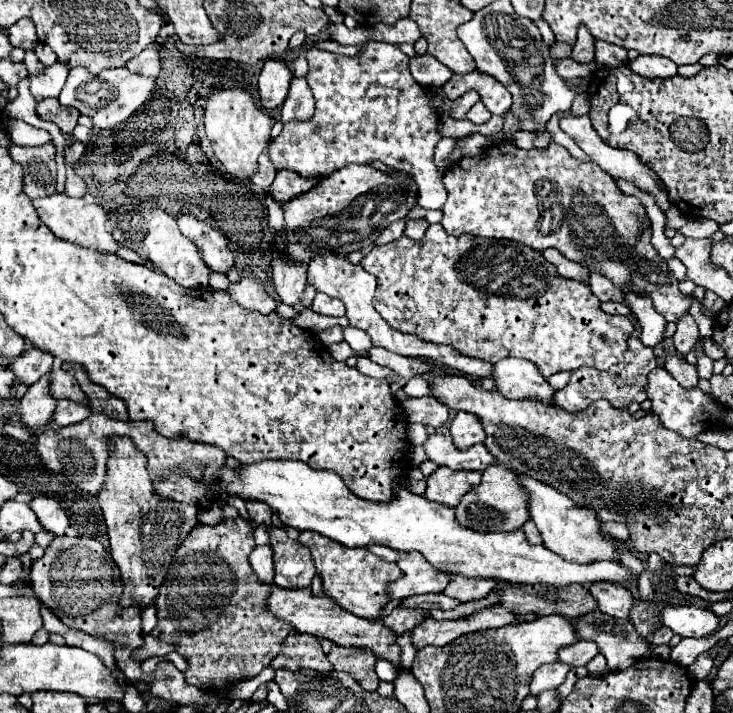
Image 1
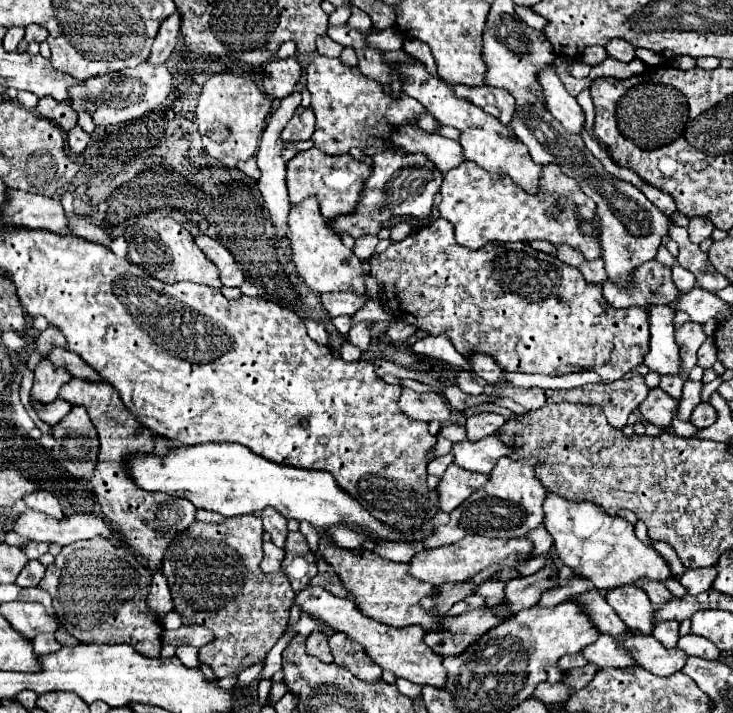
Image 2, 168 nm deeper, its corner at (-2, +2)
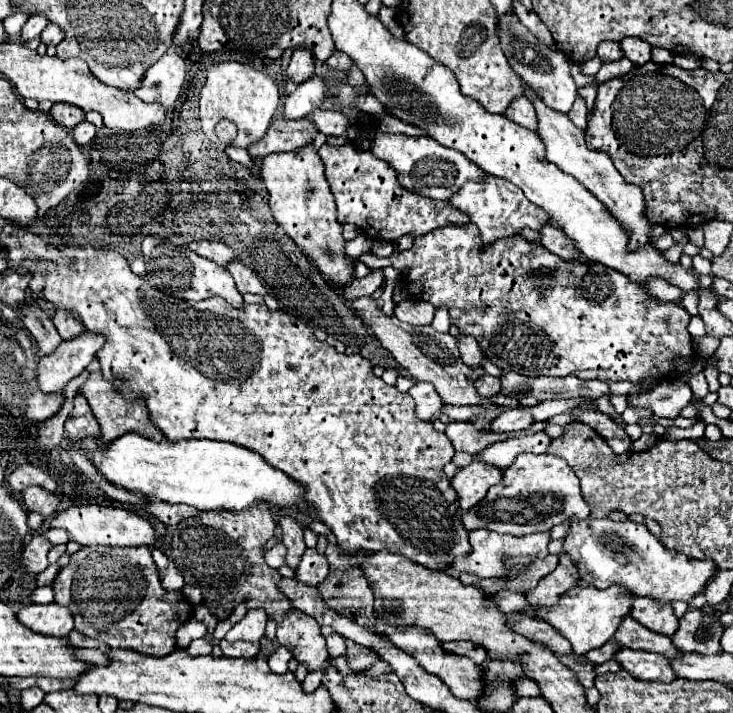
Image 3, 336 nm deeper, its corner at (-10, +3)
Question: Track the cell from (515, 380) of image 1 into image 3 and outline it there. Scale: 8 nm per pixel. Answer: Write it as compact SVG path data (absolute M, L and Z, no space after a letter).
M451 325L451 329L449 329L449 333L459 339L457 345L459 345L463 363L469 365L469 367L475 367L475 369L479 369L479 371L483 373L483 361L485 361L487 357L485 357L485 353L479 349L479 343L475 341L475 337L465 337L465 335L461 335L459 329L455 329L453 325Z

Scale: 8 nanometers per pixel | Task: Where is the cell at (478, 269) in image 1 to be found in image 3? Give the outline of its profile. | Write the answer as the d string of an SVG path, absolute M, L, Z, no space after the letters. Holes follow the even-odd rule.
M467 223L467 225L445 225L443 229L435 229L435 233L427 233L427 237L417 237L413 249L409 251L401 251L401 253L393 253L389 257L389 265L395 267L401 273L403 279L403 287L407 289L409 299L413 301L427 301L431 303L435 309L439 309L441 305L445 305L449 309L449 317L451 323L467 335L473 335L481 349L485 351L485 355L489 357L491 363L495 363L501 369L511 369L515 373L523 373L529 377L539 377L539 375L551 375L551 377L565 377L565 375L577 375L583 379L599 379L599 381L645 381L651 379L659 373L669 373L673 369L673 359L677 357L693 357L693 347L691 347L691 335L687 331L689 319L691 315L677 303L657 303L651 295L647 295L637 283L629 281L627 277L623 277L623 273L601 265L601 263L583 263L583 261L565 261L559 259L557 255L547 253L547 249L543 249L541 243L529 243L521 237L509 237L509 239L499 239L493 241L491 245L483 245L479 241L479 229L475 229L475 225ZM535 261L540 262L540 266L535 267ZM537 272L537 273L535 273Z

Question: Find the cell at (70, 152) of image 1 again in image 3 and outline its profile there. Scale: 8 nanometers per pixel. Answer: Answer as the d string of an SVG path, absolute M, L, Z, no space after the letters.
M81 121L75 129L73 129L73 137L77 141L77 145L89 145L91 139L95 137L95 125L91 125L89 121Z

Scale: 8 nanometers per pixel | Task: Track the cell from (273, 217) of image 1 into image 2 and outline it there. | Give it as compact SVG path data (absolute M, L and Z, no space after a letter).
M297 86L287 98L283 98L279 102L279 108L271 114L267 126L265 126L265 132L261 136L261 146L259 146L259 152L257 152L257 166L261 170L261 178L257 180L257 188L261 190L263 194L263 200L273 216L273 224L275 224L275 230L277 230L277 236L279 236L279 242L281 246L285 248L287 252L287 258L291 258L291 248L289 248L289 242L285 238L285 230L287 230L287 210L289 210L289 196L287 196L287 186L285 186L285 170L287 170L287 162L283 160L283 140L281 140L281 130L287 126L287 122L293 118L295 110L299 108L301 104L301 88Z

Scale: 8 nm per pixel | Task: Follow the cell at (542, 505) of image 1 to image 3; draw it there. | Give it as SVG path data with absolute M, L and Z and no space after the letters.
M571 519L567 537L563 539L565 553L579 569L579 577L599 589L609 585L623 585L633 595L647 595L665 603L675 599L689 601L693 595L705 589L717 567L713 561L691 559L683 553L675 553L649 533L641 523L611 521L611 519Z

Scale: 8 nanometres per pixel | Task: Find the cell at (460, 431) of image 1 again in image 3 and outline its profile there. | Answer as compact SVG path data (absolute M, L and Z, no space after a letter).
M505 411L499 417L495 417L495 421L491 421L491 431L495 433L513 433L513 431L521 431L527 429L533 423L533 417L527 411Z

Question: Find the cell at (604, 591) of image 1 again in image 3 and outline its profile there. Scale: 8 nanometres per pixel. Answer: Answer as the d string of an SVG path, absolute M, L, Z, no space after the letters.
M633 597L629 615L655 633L671 635L677 629L677 617L673 615L671 605L663 605L663 601L651 601L651 597Z

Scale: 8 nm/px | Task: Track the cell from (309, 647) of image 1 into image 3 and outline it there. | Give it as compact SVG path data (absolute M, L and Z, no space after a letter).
M323 627L321 633L327 639L327 649L329 649L329 655L331 657L345 655L345 639L339 633L335 633L331 627Z

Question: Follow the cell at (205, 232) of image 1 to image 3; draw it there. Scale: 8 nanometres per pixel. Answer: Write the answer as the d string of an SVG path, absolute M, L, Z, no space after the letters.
M231 261L231 265L225 265L225 269L233 275L239 293L257 293L257 295L267 293L263 283L255 277L255 273L251 269L247 269L241 261Z

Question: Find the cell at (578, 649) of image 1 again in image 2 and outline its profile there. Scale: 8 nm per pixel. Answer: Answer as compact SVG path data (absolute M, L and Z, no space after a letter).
M605 634L599 636L597 642L593 642L591 646L587 646L583 650L583 656L597 664L599 668L605 668L605 666L613 666L613 668L627 668L627 666L637 666L637 662L631 658L631 654L619 646L621 642L615 640L615 638L607 638Z

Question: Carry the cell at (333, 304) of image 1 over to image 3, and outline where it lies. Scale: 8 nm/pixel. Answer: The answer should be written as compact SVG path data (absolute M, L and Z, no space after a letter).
M373 269L365 279L357 279L355 285L349 285L347 289L343 289L341 295L343 295L345 301L371 297L381 287L381 281L383 281L383 271L381 269Z

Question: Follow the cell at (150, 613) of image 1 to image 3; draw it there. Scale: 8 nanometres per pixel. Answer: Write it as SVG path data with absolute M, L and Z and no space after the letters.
M153 547L153 561L157 565L157 571L161 575L161 585L167 591L181 591L183 589L183 575L179 573L179 569L173 565L171 559L167 559L157 547Z

